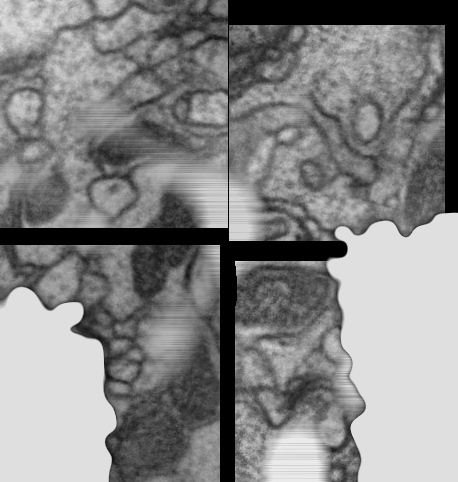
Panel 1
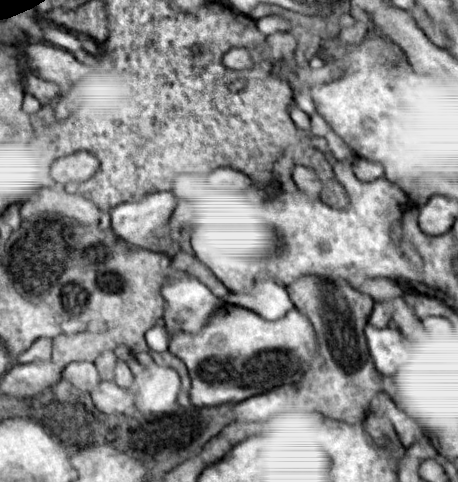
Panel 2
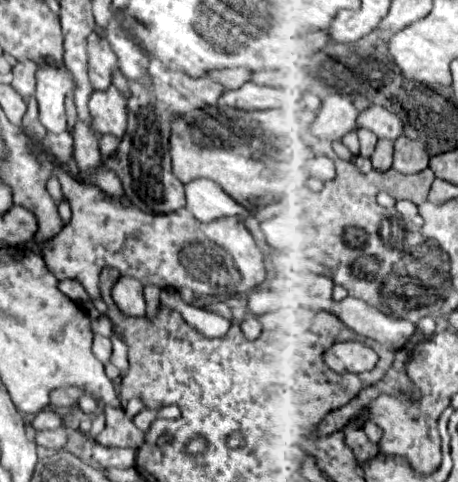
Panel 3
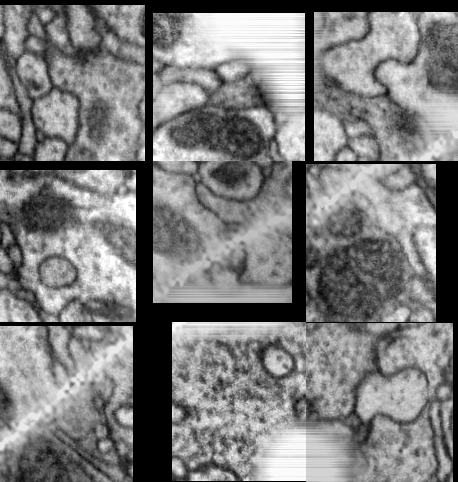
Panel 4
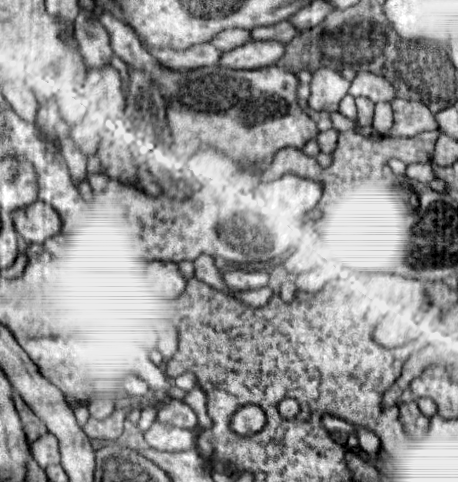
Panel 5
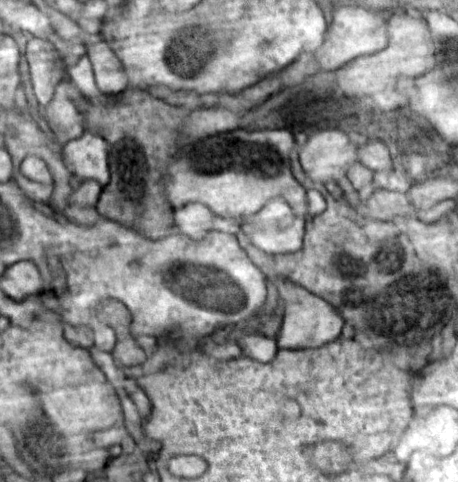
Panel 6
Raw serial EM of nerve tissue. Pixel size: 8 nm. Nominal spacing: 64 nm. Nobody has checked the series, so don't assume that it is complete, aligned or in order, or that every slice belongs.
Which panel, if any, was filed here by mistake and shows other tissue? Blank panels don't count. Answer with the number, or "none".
none

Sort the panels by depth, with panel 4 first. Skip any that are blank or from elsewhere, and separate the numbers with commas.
4, 6, 2, 3, 5, 1

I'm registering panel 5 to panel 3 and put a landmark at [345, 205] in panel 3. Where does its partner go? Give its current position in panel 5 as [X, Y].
[353, 177]

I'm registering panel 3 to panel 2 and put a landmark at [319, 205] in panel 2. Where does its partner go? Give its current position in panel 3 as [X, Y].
[127, 272]

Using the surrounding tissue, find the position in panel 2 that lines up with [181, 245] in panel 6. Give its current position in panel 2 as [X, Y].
[282, 275]

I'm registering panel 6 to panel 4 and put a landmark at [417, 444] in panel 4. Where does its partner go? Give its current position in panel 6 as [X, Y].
[453, 479]

